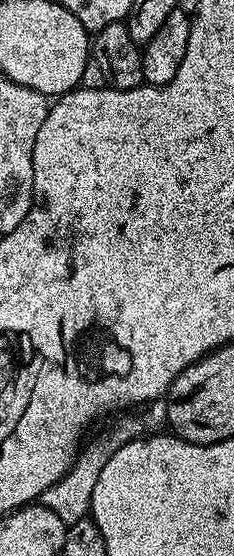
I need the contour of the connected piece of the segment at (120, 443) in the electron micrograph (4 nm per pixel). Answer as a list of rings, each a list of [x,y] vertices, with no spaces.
[[[164,399],[154,400],[141,411],[143,412],[125,414],[128,416],[118,420],[108,429],[104,430],[91,444],[89,441],[85,442],[75,456],[74,464],[67,471],[65,477],[60,482],[52,484],[40,496],[40,503],[54,511],[67,525],[87,518],[90,512],[92,492],[97,478],[100,477],[100,470],[104,469],[104,465],[108,463],[112,455],[116,453],[116,450],[122,448],[132,440],[145,438],[148,434],[161,432],[167,426],[167,403]]]

